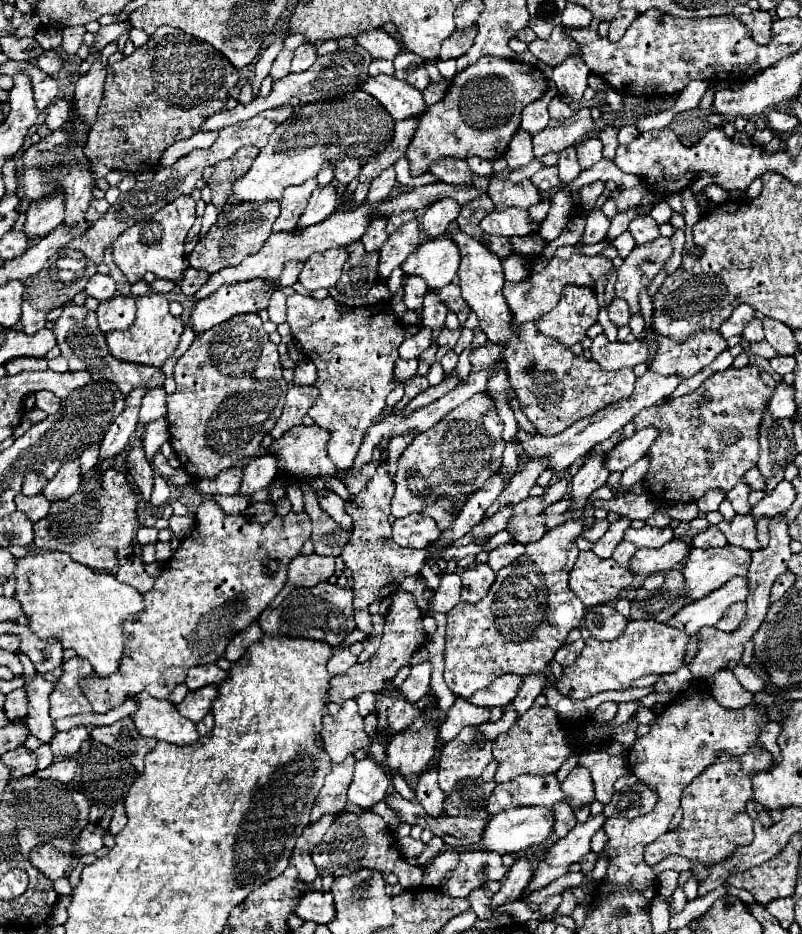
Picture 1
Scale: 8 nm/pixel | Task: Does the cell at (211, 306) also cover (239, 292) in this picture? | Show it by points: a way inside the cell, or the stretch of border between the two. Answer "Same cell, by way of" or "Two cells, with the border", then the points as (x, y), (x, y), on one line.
Same cell, by way of (225, 300)

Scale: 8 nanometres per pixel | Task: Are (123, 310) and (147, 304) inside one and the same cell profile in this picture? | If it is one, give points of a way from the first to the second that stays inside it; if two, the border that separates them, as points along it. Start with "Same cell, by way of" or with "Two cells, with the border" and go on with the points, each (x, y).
Two cells, with the border (105, 334), (115, 330), (126, 330), (132, 326), (137, 311), (135, 298)

